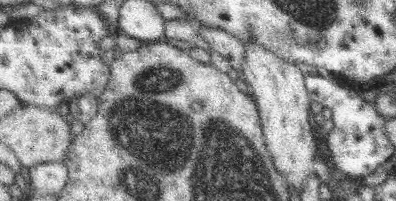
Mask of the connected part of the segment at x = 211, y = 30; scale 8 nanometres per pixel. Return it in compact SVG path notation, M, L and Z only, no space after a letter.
M203 25L198 27L197 31L199 35L210 44L212 51L218 52L218 54L227 58L235 66L236 74L238 75L245 61L247 51L245 42L223 28Z

